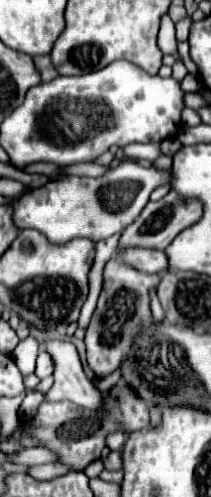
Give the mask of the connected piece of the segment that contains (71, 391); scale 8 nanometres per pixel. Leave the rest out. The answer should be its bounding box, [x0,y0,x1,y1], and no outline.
[45,341,103,409]

